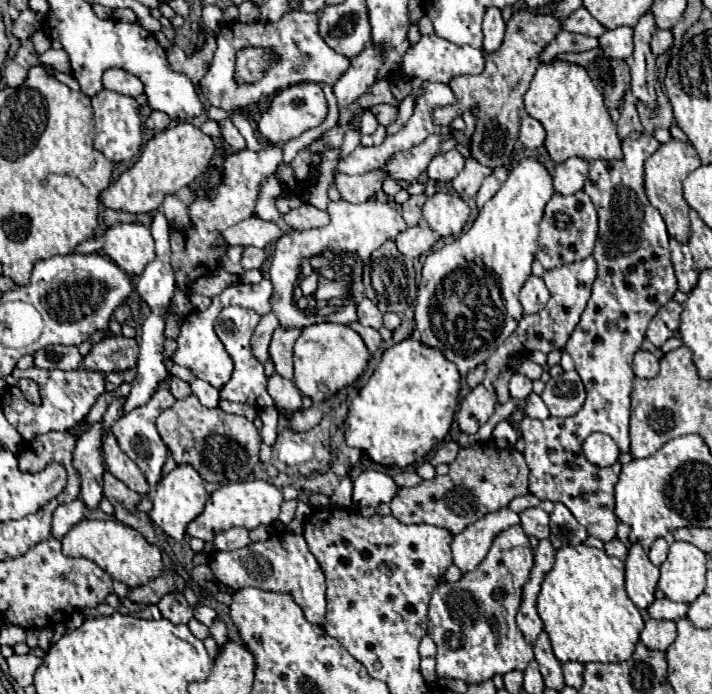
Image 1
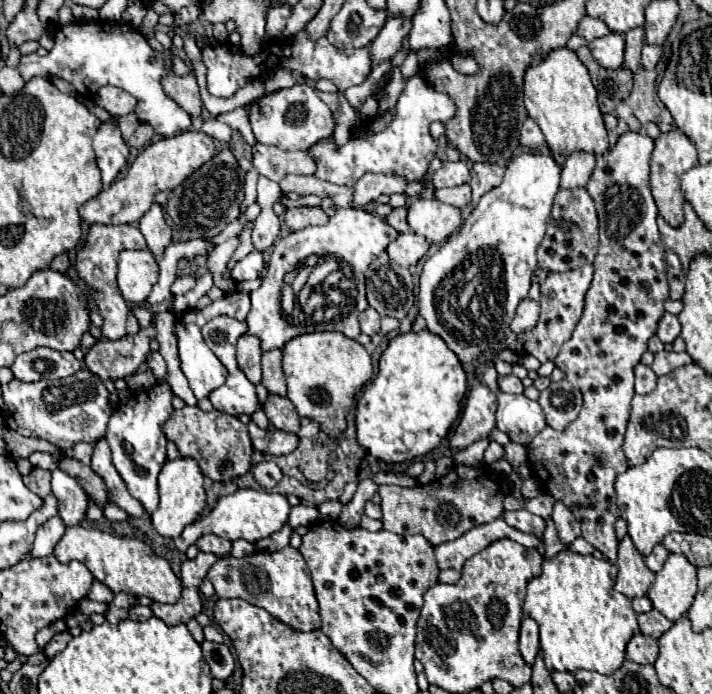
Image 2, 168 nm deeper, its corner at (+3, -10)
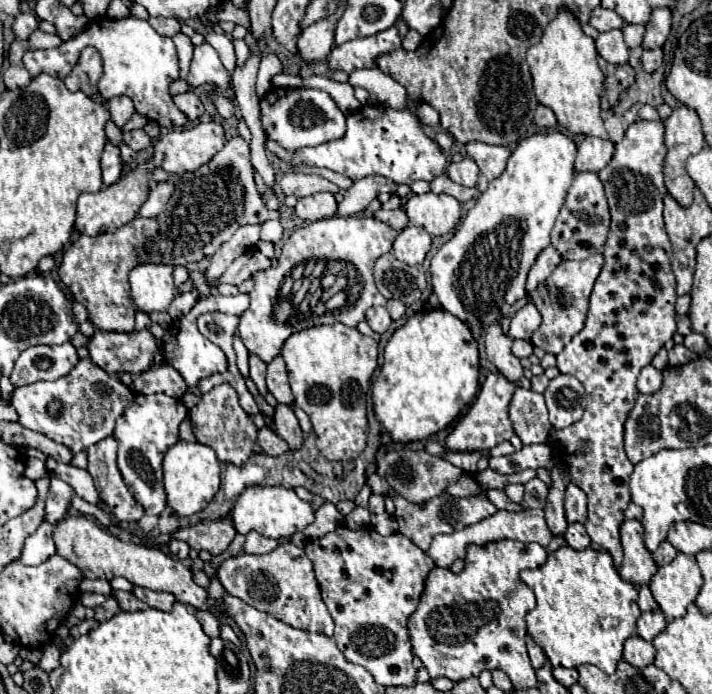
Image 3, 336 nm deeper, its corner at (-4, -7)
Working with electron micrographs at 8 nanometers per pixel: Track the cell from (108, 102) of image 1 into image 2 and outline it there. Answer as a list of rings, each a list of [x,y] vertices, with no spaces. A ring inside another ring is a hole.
[[[111,116],[109,122],[101,124],[99,132],[93,138],[93,150],[97,154],[97,166],[101,170],[103,186],[107,188],[127,166],[129,158],[129,144],[123,140],[115,116]]]

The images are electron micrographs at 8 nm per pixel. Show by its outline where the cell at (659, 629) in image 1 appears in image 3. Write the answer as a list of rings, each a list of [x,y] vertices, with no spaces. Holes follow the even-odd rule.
[[[632,635],[626,639],[624,643],[624,653],[622,653],[622,659],[626,663],[630,663],[632,667],[638,667],[638,669],[644,669],[646,665],[650,665],[656,657],[656,649],[652,647],[650,641],[644,641],[642,637],[638,635]]]

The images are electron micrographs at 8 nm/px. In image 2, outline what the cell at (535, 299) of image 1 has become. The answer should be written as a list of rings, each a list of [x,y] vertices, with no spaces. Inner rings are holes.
[[[523,298],[521,304],[517,306],[517,314],[515,314],[515,320],[511,324],[511,330],[517,332],[517,334],[531,330],[539,320],[539,312],[541,312],[541,306],[539,306],[537,300]]]

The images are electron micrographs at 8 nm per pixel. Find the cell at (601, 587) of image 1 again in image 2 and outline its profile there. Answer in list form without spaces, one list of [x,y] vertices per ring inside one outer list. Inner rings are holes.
[[[561,550],[555,558],[543,562],[541,576],[527,584],[527,598],[523,612],[529,614],[539,624],[541,652],[545,666],[549,670],[595,670],[599,674],[611,676],[625,662],[625,648],[631,636],[639,630],[637,614],[631,608],[631,600],[613,590],[617,578],[617,566],[607,560],[597,560],[595,556],[581,556],[569,550]]]

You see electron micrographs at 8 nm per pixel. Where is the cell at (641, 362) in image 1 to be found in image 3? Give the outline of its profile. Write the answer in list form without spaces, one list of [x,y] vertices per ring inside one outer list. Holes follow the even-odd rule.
[[[652,365],[644,367],[642,373],[638,375],[638,381],[636,381],[638,391],[644,393],[644,395],[656,393],[660,389],[660,385],[662,385],[662,373],[658,369],[654,369]]]

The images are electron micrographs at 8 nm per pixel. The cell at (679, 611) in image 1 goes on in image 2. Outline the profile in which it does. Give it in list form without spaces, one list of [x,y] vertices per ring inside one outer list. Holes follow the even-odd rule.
[[[651,610],[647,614],[639,614],[639,630],[647,636],[659,638],[663,632],[667,632],[673,626],[671,620],[667,620],[661,612]]]

